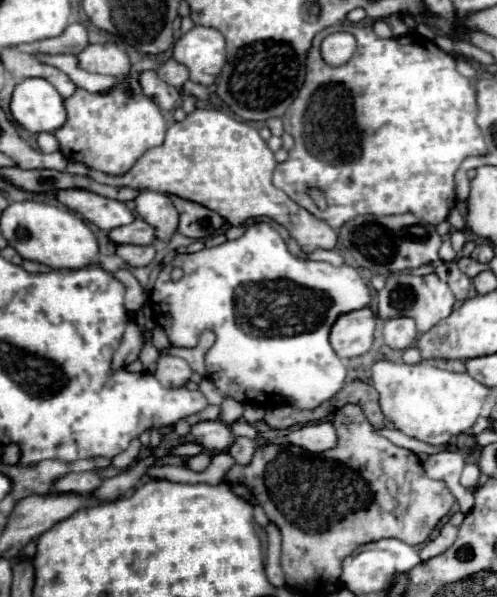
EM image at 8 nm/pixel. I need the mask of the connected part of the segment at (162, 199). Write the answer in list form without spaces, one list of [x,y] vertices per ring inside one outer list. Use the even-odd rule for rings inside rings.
[[[140,191],[136,197],[138,215],[154,227],[154,237],[162,243],[168,243],[178,227],[178,213],[170,199],[156,191]]]

